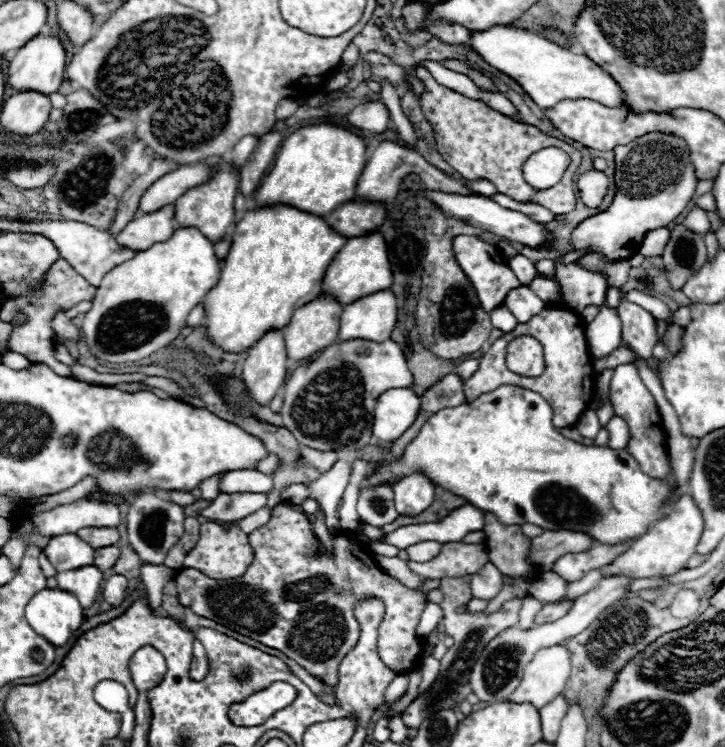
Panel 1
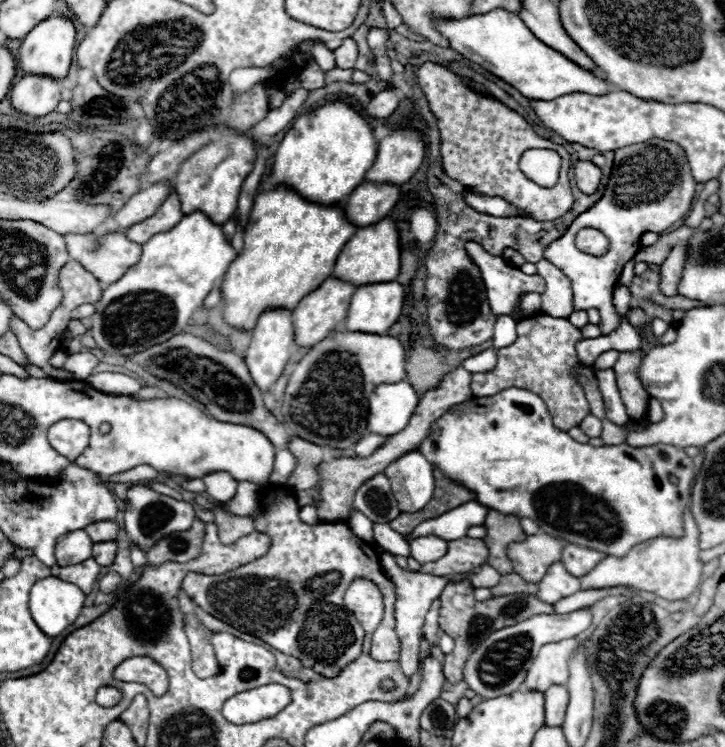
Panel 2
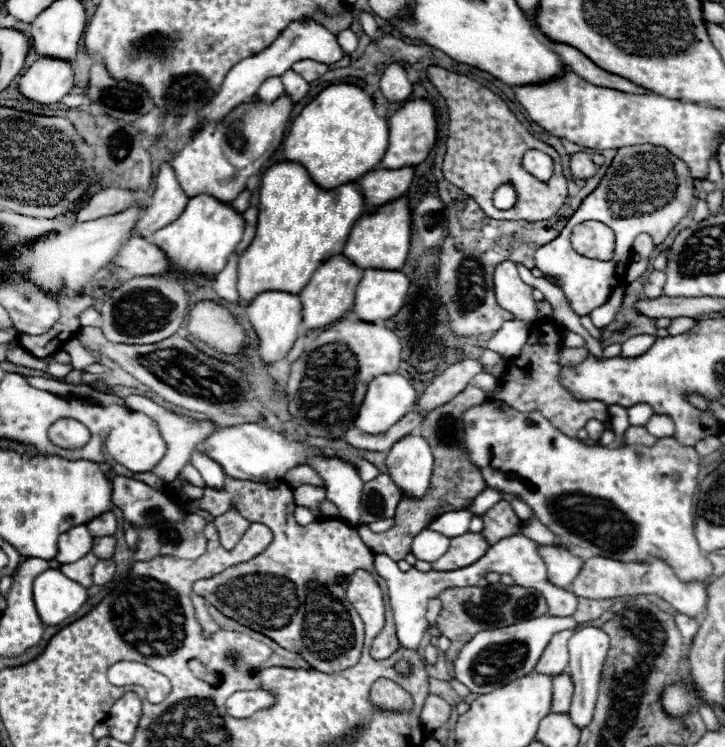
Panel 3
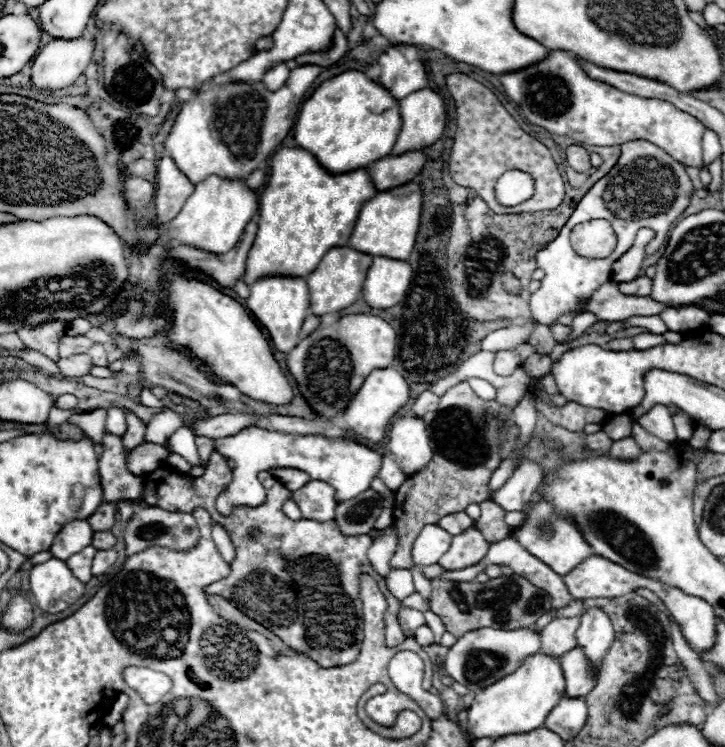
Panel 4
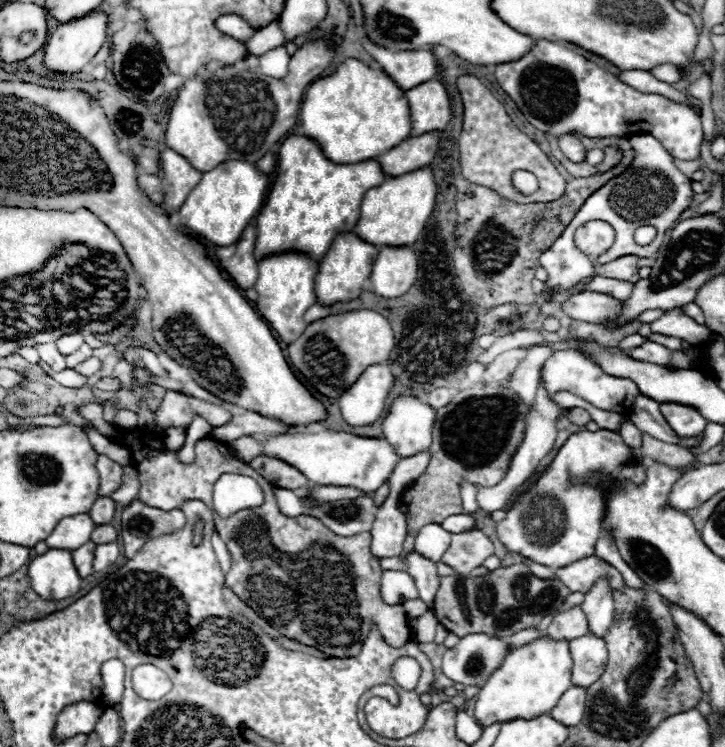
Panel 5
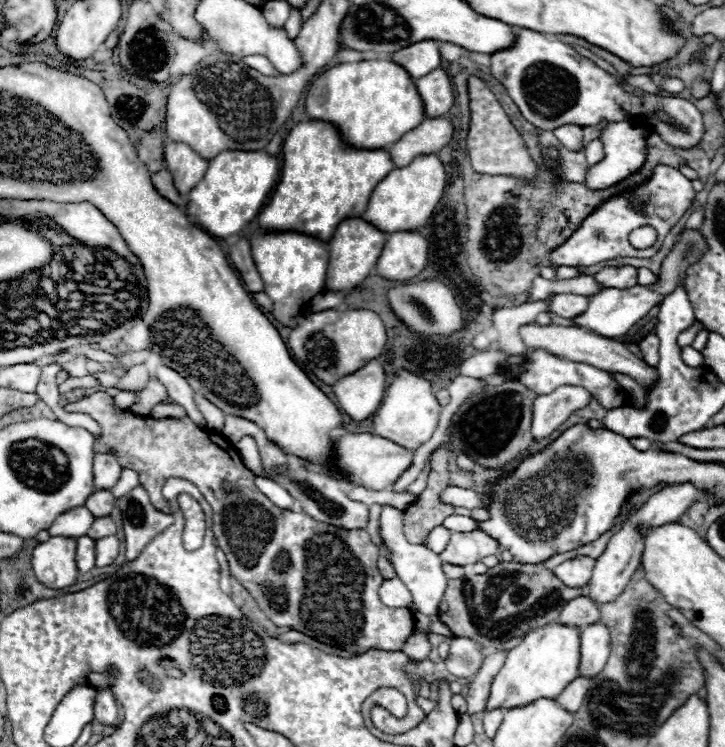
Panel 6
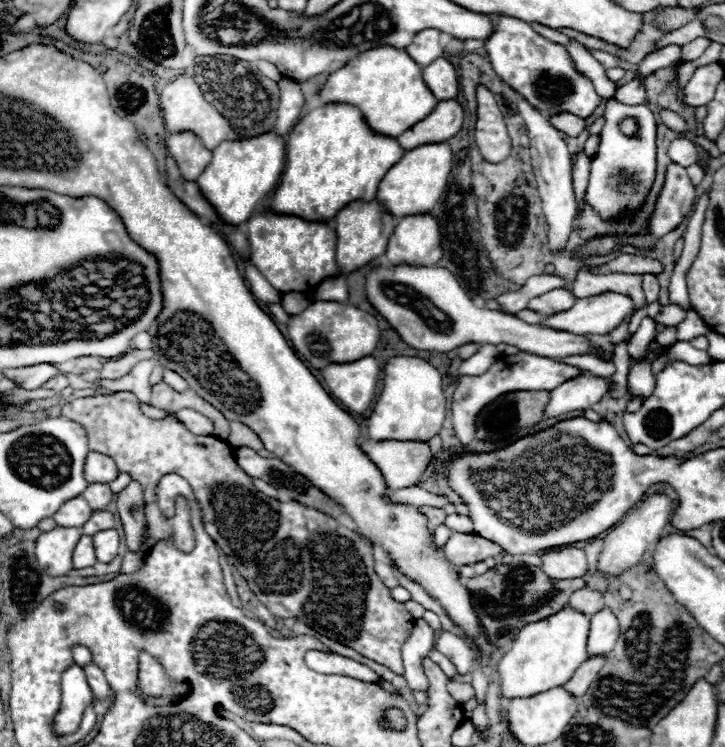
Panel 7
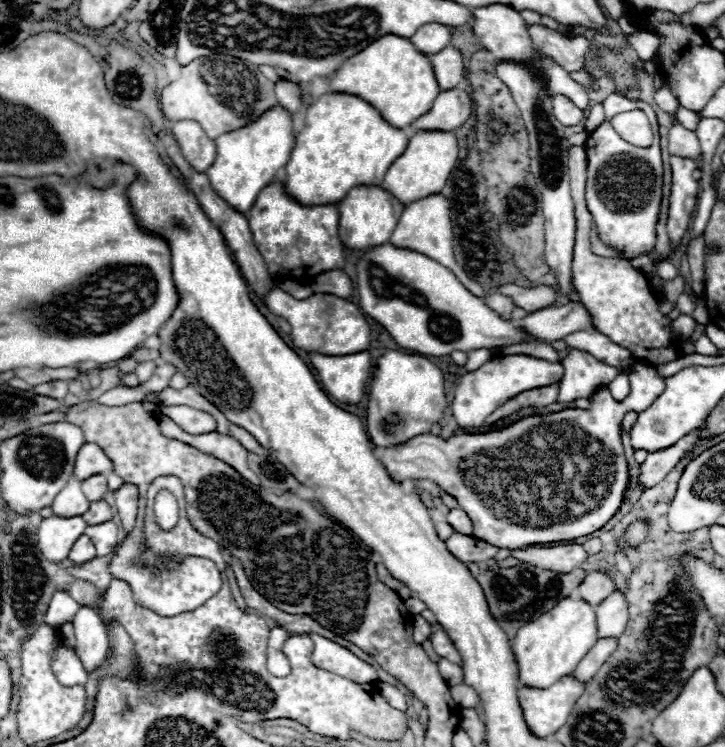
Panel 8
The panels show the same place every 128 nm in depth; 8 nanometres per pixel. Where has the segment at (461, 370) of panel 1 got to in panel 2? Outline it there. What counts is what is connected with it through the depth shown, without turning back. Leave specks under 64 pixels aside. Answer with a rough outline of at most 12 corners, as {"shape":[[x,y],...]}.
{"shape":[[484,352],[464,360],[468,372],[488,372],[496,366],[496,352]]}

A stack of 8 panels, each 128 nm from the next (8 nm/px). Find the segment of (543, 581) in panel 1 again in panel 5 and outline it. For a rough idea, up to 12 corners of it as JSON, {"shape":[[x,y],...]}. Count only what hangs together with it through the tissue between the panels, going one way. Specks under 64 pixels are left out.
{"shape":[[610,430],[572,434],[496,524],[550,568],[594,554],[604,496],[578,474],[628,462]]}

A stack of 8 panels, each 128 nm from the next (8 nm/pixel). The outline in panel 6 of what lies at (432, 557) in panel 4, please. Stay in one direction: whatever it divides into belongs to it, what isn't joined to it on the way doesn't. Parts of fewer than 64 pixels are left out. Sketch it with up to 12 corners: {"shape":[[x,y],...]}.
{"shape":[[444,526],[430,530],[424,546],[440,554],[448,546],[450,532]]}

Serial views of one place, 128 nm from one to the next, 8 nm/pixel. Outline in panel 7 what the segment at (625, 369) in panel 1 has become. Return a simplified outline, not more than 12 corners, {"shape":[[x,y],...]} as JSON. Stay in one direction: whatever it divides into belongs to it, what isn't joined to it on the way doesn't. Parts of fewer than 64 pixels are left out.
{"shape":[[689,310],[676,326],[676,340],[692,340],[709,327]]}

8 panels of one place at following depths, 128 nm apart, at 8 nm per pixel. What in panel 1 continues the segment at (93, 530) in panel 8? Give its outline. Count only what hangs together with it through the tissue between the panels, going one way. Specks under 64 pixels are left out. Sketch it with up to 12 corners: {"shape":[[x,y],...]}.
{"shape":[[120,574],[104,582],[102,596],[110,606],[126,598],[128,580]]}

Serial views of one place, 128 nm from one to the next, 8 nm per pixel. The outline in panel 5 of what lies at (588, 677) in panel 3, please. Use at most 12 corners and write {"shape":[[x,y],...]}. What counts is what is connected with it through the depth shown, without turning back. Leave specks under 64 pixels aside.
{"shape":[[600,580],[582,604],[588,632],[604,638],[612,618],[612,588]]}

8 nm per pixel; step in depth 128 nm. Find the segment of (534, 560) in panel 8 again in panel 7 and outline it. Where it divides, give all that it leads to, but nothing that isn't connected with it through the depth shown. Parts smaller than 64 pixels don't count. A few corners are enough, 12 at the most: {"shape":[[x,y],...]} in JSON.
{"shape":[[580,548],[544,552],[542,570],[568,580],[588,572]]}

